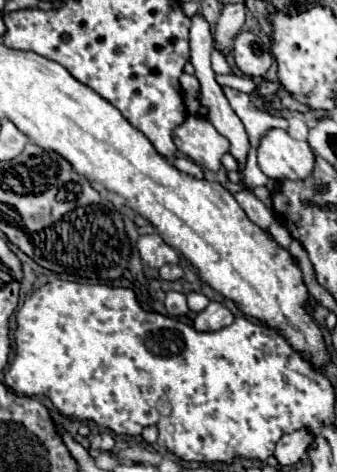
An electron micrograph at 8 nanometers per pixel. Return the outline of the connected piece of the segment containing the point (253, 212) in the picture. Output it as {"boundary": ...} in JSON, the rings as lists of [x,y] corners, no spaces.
{"boundary":[[[240,191],[240,193],[236,193],[234,197],[236,197],[238,205],[244,209],[244,213],[248,215],[248,219],[250,219],[252,223],[256,223],[262,231],[268,231],[268,227],[270,227],[270,223],[274,221],[274,217],[272,217],[272,213],[266,209],[266,205],[264,205],[262,201],[258,201],[250,191]]]}

